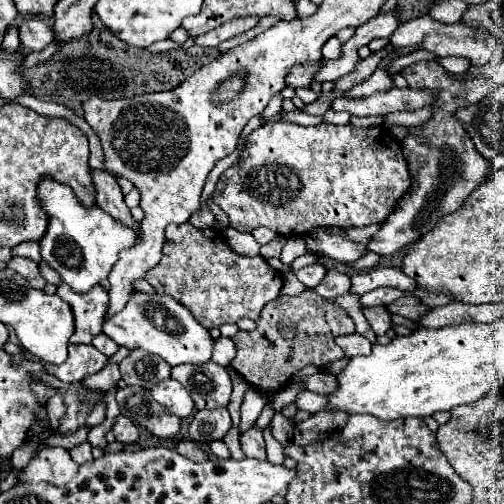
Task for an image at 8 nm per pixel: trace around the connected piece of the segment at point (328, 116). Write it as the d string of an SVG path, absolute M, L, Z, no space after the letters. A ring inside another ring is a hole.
M332 108L324 114L324 122L330 122L330 124L348 124L348 118L350 118L348 112L336 112Z

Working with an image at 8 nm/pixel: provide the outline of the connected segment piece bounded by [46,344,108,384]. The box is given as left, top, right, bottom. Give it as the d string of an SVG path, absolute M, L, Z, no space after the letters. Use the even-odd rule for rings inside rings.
M70 344L66 362L60 366L46 364L46 370L50 374L54 374L58 380L70 384L70 382L78 382L78 380L88 378L90 374L100 372L106 366L106 362L108 362L108 358L102 352L98 352L96 348L92 348L90 344L80 344L80 346Z

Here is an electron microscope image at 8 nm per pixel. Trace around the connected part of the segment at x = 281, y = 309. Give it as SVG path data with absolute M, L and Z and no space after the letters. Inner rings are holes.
M310 288L300 292L300 296L284 296L280 294L276 300L270 300L256 320L256 330L244 332L238 330L232 338L236 346L236 356L230 366L256 390L264 394L274 394L282 390L288 380L298 374L306 364L326 366L344 356L340 348L336 348L334 338L340 334L352 334L354 322L352 318L338 306L332 304Z

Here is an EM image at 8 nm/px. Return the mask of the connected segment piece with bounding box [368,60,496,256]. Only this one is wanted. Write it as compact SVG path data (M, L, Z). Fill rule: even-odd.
M422 60L422 62L410 64L402 70L402 76L408 80L410 88L438 90L438 98L434 102L434 118L418 128L410 128L410 136L402 142L404 158L408 162L408 170L412 176L412 186L406 192L406 196L398 202L394 212L386 218L386 222L376 232L376 236L368 240L368 250L380 256L394 254L402 246L418 240L442 216L458 210L468 198L468 194L484 180L486 168L490 168L490 164L476 152L462 124L456 118L452 118L452 114L460 106L480 102L496 88L496 84L480 76L466 82L454 80L446 74L446 70L436 60ZM484 88L486 88L486 94L484 94Z

